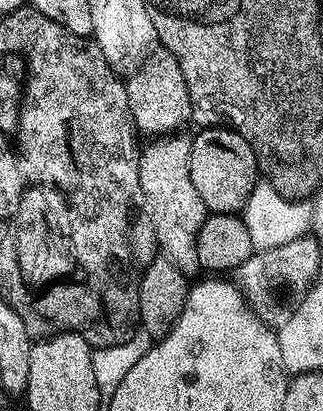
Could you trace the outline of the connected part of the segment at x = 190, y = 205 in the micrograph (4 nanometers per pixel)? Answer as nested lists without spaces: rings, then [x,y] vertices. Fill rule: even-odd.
[[[168,136],[163,140],[156,140],[149,148],[146,158],[146,174],[152,179],[144,182],[144,194],[148,197],[151,209],[156,220],[156,241],[161,247],[168,246],[167,257],[171,258],[181,270],[191,271],[191,266],[197,265],[196,261],[196,237],[200,231],[200,225],[204,222],[206,214],[196,197],[196,189],[190,184],[180,186],[167,186],[160,178],[172,182],[175,178],[183,179],[188,173],[187,156],[192,150],[192,143],[186,137]]]

